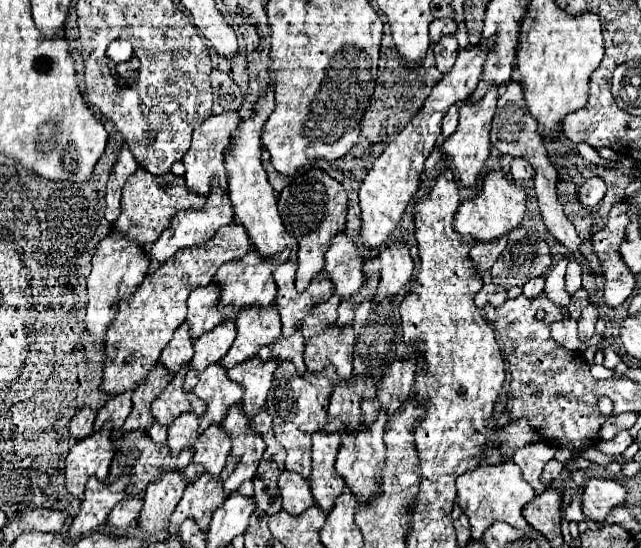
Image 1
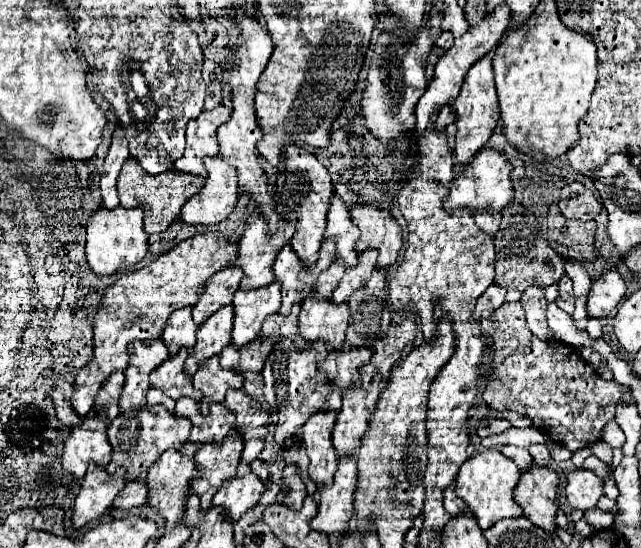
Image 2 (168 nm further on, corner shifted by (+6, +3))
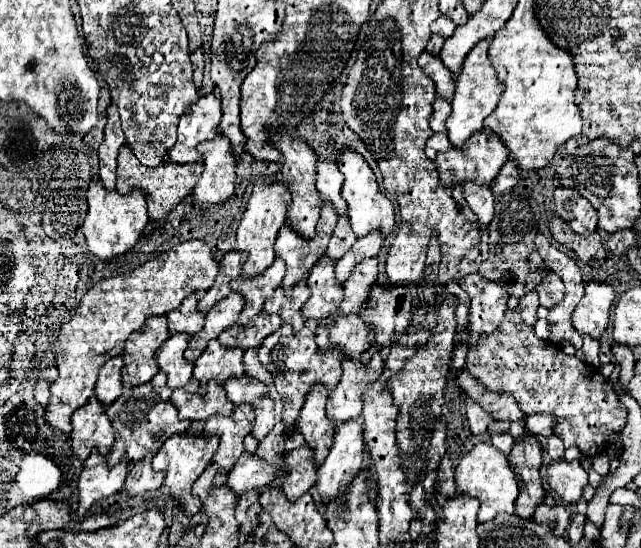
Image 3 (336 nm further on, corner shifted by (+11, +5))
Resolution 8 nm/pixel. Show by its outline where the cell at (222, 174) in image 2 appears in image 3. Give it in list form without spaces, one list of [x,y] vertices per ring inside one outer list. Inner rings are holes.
[[[220,134],[198,144],[198,152],[204,158],[204,170],[194,188],[194,196],[200,202],[220,204],[232,196],[236,182],[236,158],[232,156],[230,146],[230,140]]]

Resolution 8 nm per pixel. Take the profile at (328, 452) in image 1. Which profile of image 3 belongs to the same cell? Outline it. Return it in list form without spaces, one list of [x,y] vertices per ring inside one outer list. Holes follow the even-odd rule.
[[[312,388],[308,392],[308,400],[304,408],[300,410],[300,416],[296,420],[296,426],[306,438],[306,444],[314,448],[316,456],[314,460],[318,464],[324,462],[332,448],[332,438],[334,438],[334,428],[332,420],[326,416],[326,400],[328,400],[328,390],[326,388]]]

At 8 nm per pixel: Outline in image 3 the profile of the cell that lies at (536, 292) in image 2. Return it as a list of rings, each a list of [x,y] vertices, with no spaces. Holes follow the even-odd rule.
[[[528,292],[526,296],[520,298],[520,304],[518,304],[518,312],[522,316],[522,320],[526,324],[534,324],[536,322],[536,310],[538,310],[538,294],[536,292]]]

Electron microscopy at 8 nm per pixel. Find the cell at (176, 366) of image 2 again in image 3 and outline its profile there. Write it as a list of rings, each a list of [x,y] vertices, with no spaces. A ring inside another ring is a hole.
[[[174,334],[158,352],[158,364],[160,370],[168,374],[168,388],[184,388],[192,380],[192,368],[194,364],[184,360],[184,350],[188,346],[190,336],[188,334]]]

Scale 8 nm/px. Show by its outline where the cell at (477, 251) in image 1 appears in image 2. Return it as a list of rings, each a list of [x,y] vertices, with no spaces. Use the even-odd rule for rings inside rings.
[[[475,212],[473,214],[475,224],[479,226],[479,230],[483,230],[487,236],[495,236],[499,230],[499,222],[501,222],[501,214],[491,214],[491,212]]]

